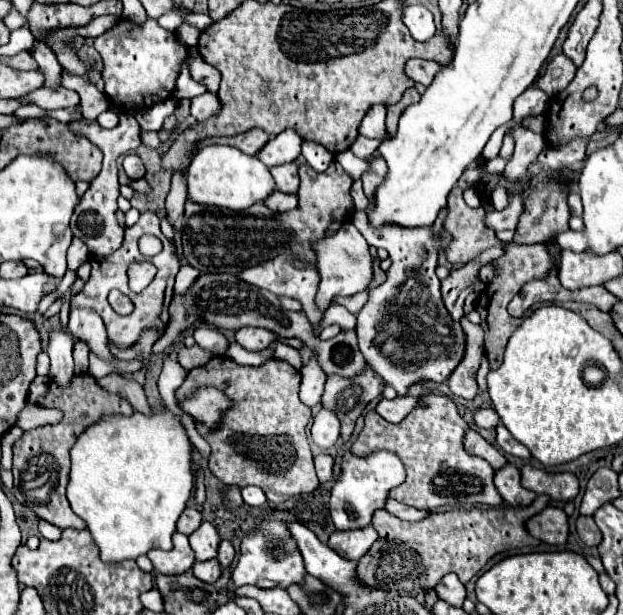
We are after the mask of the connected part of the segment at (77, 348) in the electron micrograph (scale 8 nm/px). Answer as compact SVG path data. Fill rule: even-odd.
M78 341L78 343L74 345L74 361L76 361L76 373L82 373L82 365L86 367L86 355L88 355L88 347L86 347L82 341Z

